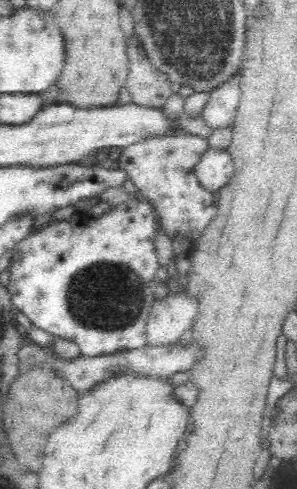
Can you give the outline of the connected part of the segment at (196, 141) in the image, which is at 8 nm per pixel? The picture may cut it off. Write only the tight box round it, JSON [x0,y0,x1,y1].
[119,128,216,238]

